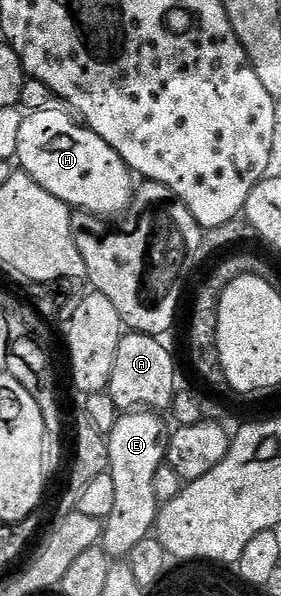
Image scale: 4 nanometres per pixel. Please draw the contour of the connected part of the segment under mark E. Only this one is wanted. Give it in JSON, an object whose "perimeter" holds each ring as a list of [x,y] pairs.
{"perimeter":[[[128,411],[117,416],[114,427],[107,434],[108,472],[114,480],[114,506],[105,518],[101,532],[101,546],[104,553],[113,560],[127,558],[138,542],[148,537],[155,528],[160,502],[154,495],[154,471],[164,464],[168,452],[169,426],[166,427],[161,414],[154,411]]]}

